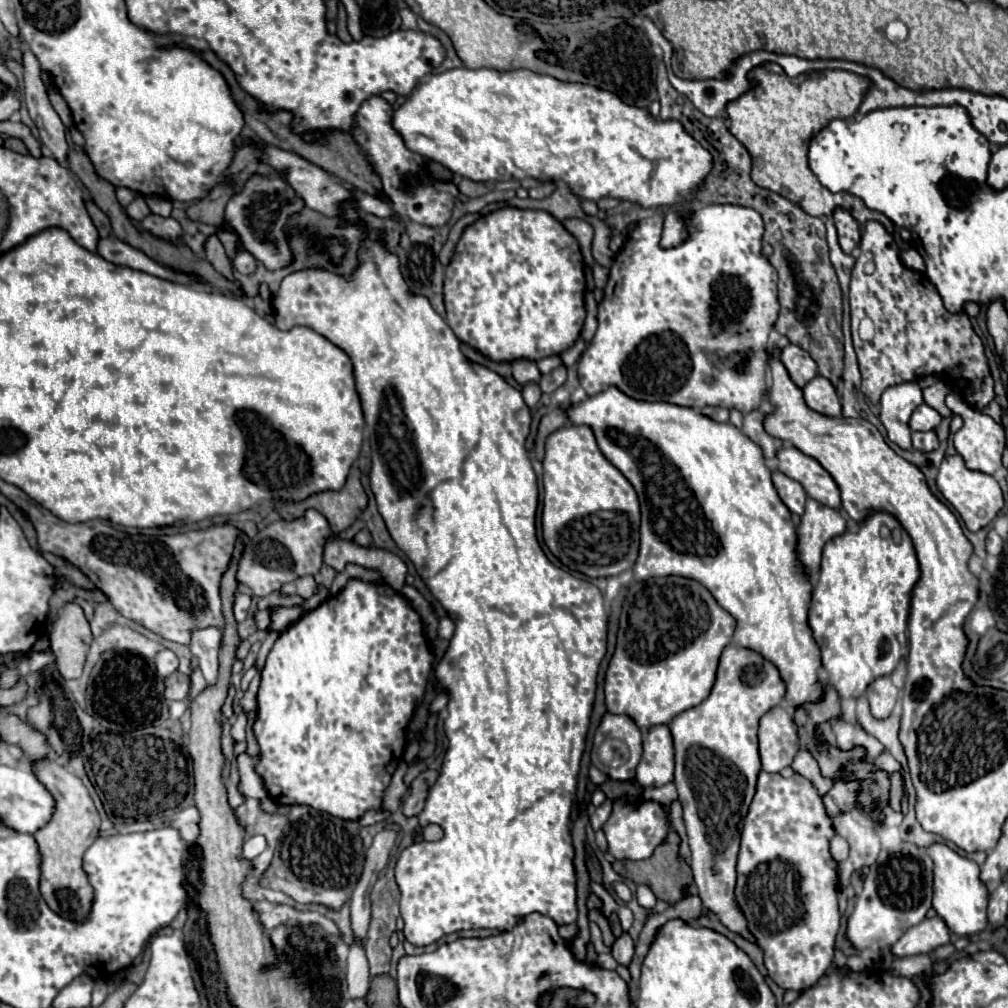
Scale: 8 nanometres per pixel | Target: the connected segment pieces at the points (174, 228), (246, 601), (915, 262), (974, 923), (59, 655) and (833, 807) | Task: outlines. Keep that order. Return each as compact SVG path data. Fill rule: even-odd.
M154 213L148 215L148 217L142 221L142 227L148 229L150 233L158 235L158 237L168 239L168 241L176 241L176 239L180 237L180 233L182 233L182 227L180 227L180 223L178 223L176 219L172 219L172 217L164 219L164 217L154 215Z
M236 593L236 605L234 605L233 611L235 619L238 623L242 622L244 617L248 617L250 601L252 601L252 597L250 597L250 595L242 595L242 593Z
M902 249L900 251L900 259L912 271L924 271L926 269L924 267L924 259L920 257L920 253L916 249Z
M934 843L928 847L928 855L932 855L934 861L934 909L936 913L946 921L952 933L964 937L964 935L974 935L984 929L988 929L988 915L986 915L986 905L988 905L988 885L980 879L980 867L958 855L946 845Z
M68 603L62 615L50 625L50 647L64 679L78 679L82 675L90 647L88 637L92 643L92 633L80 605Z
M834 781L830 793L824 797L824 805L828 807L828 813L836 815L836 813L840 813L844 809L856 811L856 807L858 807L858 803L856 803L858 785L860 785L858 781L850 781L850 783Z

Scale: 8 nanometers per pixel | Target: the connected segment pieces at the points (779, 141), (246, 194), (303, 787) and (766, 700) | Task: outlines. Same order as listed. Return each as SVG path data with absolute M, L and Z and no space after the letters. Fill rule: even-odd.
M762 63L754 67L748 73L748 79L752 83L750 89L726 105L726 115L730 119L730 133L752 157L752 181L792 199L808 215L824 217L841 207L848 211L852 209L852 217L860 223L874 219L888 227L890 221L884 219L884 215L870 211L852 195L846 195L844 199L844 194L828 191L820 185L816 175L808 171L808 139L812 139L824 123L852 117L860 107L860 99L864 97L864 87L868 87L868 83L850 71L812 71L790 79L776 63Z
M274 173L270 177L252 175L240 191L236 191L226 205L226 223L238 235L240 245L252 253L268 271L276 271L292 265L292 251L286 239L286 223L294 213L304 209L304 201L288 185L288 181Z
M352 579L352 581L348 581L348 585L342 593L326 599L322 605L318 605L316 609L312 609L304 617L300 617L296 623L292 623L274 643L274 647L266 659L266 667L262 671L262 683L258 689L258 719L254 723L254 735L260 743L260 755L258 755L260 761L256 765L256 771L262 775L270 799L280 805L304 803L304 805L314 807L316 811L324 811L324 813L336 815L340 819L360 819L364 811L380 809L382 793L388 787L390 777L404 755L404 747L406 747L404 729L406 729L410 717L414 715L416 705L420 703L420 699L424 695L428 675L432 669L432 661L434 661L434 657L424 639L422 621L420 621L418 613L410 607L410 603L398 591L392 591L392 587L388 587L386 583L372 585L372 583Z
M728 645L722 651L710 697L674 717L670 725L676 751L674 785L684 809L696 891L706 909L710 909L730 931L740 933L748 941L754 939L748 935L744 915L740 915L734 899L736 855L740 831L754 799L756 777L760 773L756 739L758 721L782 701L784 693L784 681L772 661L752 649Z

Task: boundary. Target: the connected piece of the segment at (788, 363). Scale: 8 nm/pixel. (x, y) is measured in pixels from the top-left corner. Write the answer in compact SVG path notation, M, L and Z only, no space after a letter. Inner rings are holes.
M788 345L780 351L780 361L784 363L790 379L802 389L810 379L814 379L818 375L816 371L816 363L814 359L800 347L796 345Z

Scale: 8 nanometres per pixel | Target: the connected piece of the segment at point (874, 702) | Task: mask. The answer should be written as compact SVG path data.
M880 677L876 679L868 691L866 697L870 701L870 709L872 715L876 719L886 719L892 715L894 707L896 707L896 699L898 699L898 689L894 687L894 683L890 681L890 677Z

